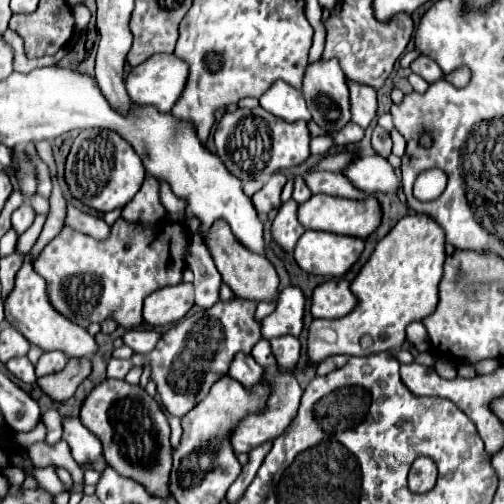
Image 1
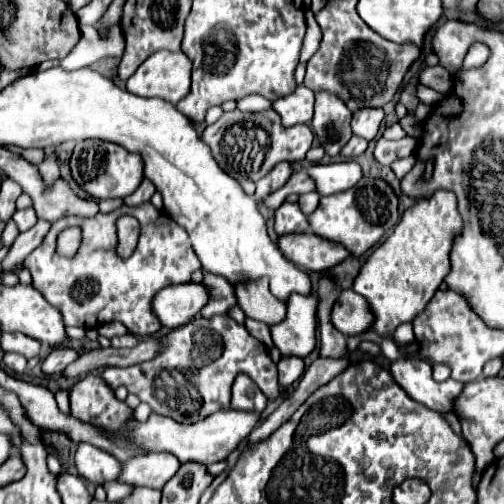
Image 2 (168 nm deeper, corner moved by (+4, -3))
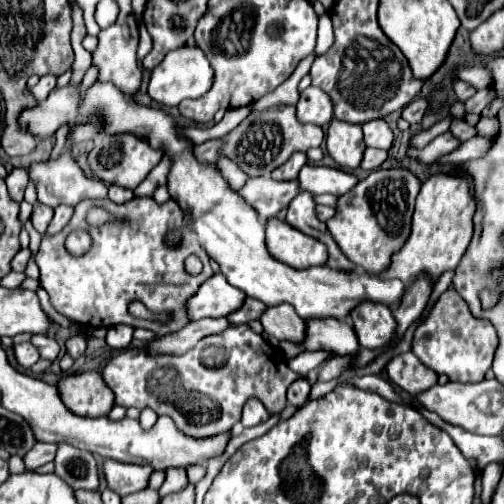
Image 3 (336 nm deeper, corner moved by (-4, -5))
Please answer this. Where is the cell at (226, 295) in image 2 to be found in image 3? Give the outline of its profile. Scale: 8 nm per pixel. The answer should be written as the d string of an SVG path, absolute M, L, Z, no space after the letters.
M246 297L244 299L244 307L240 307L240 311L234 311L232 315L228 315L228 321L234 323L234 325L240 325L240 323L248 323L252 319L258 319L262 313L264 313L266 305L260 303L258 299L252 299L252 297Z

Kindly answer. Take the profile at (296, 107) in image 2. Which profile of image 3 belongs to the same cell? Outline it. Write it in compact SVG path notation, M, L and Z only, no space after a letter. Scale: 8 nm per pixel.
M308 87L300 93L296 105L296 117L300 123L326 125L332 119L332 101L318 87Z

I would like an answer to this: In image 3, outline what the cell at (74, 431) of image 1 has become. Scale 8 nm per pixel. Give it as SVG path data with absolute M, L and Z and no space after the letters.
M104 459L102 463L104 479L108 489L118 493L120 497L140 491L146 487L152 467L132 467L132 463L116 463L112 459Z

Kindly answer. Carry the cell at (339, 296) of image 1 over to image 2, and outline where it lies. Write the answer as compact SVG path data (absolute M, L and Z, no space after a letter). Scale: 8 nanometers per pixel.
M352 289L342 291L332 309L332 323L336 323L336 329L348 337L356 337L368 331L374 323L372 317L374 315L370 311L370 305Z

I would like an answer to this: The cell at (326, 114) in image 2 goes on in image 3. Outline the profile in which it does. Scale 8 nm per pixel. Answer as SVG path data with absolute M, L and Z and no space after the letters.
M332 119L328 125L326 133L326 147L330 157L348 169L356 169L360 165L362 153L366 149L364 139L362 139L362 129L360 125L354 123L344 123L340 119Z

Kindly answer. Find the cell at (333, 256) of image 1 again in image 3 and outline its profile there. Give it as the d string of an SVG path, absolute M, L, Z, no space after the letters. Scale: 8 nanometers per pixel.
M278 219L266 221L266 247L278 261L294 269L326 265L328 261L328 249L324 243Z

